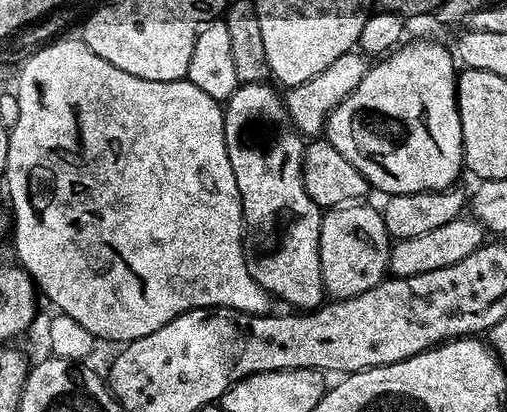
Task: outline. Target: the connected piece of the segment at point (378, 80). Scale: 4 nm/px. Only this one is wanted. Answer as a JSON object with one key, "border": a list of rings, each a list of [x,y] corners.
{"border":[[[407,40],[399,45],[397,49],[381,58],[377,63],[371,64],[370,69],[364,75],[364,79],[360,79],[360,87],[356,87],[352,91],[352,95],[348,95],[348,99],[344,99],[344,103],[340,103],[340,107],[336,107],[330,112],[330,116],[326,119],[324,130],[325,140],[330,141],[332,147],[336,147],[336,151],[340,151],[340,155],[344,155],[344,159],[348,159],[348,163],[352,163],[352,167],[356,167],[356,171],[360,171],[360,175],[364,175],[366,182],[375,190],[379,189],[382,195],[423,193],[433,189],[448,189],[457,182],[454,180],[457,179],[458,172],[463,172],[464,169],[462,132],[460,131],[460,115],[458,114],[456,58],[447,46],[445,49],[444,46],[433,45],[430,41],[409,41]]]}

